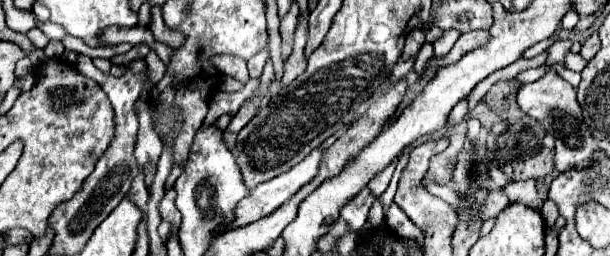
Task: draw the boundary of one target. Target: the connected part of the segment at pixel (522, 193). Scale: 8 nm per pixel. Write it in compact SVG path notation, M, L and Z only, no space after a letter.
M534 180L508 184L508 186L504 188L504 192L506 192L506 196L508 196L510 200L522 200L526 206L530 206L530 208L534 208L534 210L538 210L538 212L540 212L540 208L542 208L542 198L540 198L538 192L536 192Z

